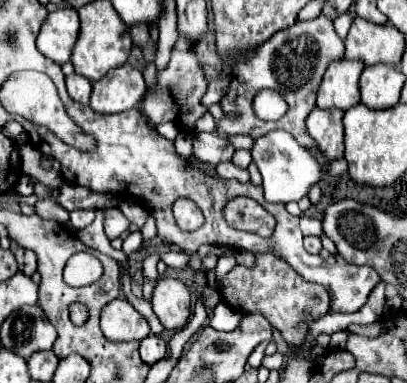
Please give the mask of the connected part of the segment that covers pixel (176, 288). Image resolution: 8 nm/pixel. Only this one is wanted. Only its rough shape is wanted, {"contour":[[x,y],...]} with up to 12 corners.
{"contour":[[162,277],[152,309],[168,331],[190,317],[190,291]]}

